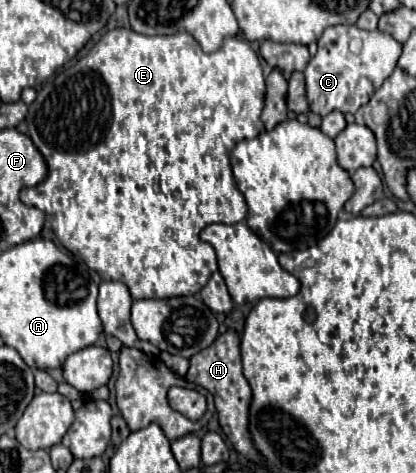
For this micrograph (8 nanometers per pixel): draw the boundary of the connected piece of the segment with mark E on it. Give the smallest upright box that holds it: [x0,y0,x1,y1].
[21,27,265,299]

